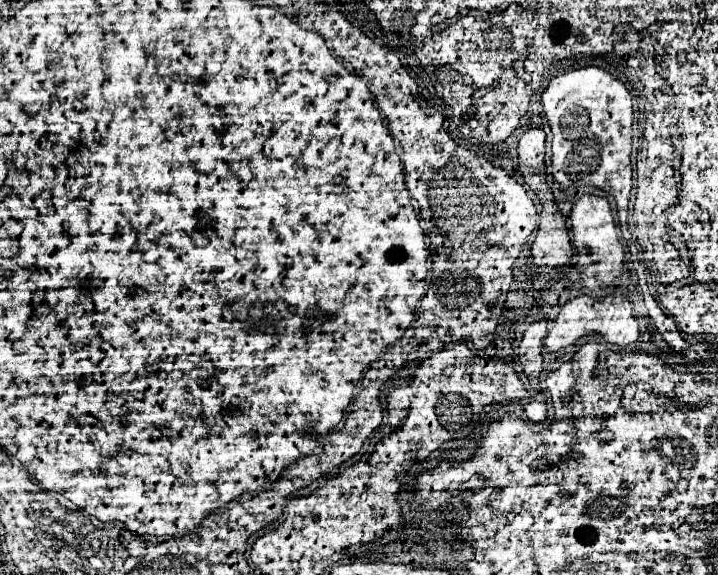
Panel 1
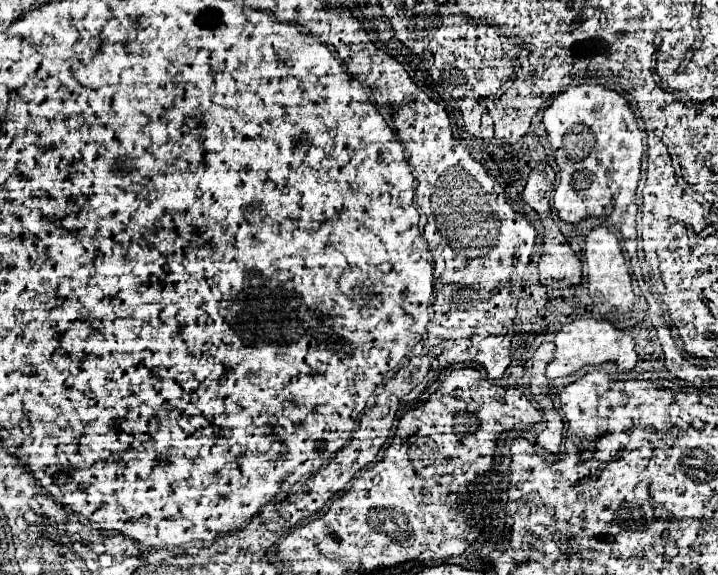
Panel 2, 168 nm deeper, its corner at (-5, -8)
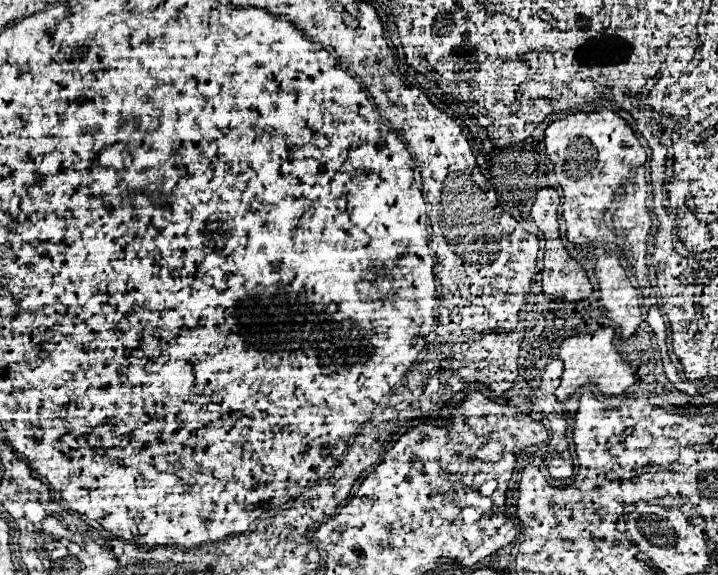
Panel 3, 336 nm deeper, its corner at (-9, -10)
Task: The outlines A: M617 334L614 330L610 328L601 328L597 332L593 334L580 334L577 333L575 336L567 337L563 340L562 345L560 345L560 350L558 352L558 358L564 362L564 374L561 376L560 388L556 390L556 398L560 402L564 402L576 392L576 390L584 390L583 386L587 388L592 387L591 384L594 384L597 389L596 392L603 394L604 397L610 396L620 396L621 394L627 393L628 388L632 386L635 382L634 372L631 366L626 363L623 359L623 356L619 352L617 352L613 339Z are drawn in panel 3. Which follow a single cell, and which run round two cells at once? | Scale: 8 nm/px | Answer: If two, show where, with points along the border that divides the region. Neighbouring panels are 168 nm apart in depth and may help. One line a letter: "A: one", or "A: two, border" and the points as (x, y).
A: one

